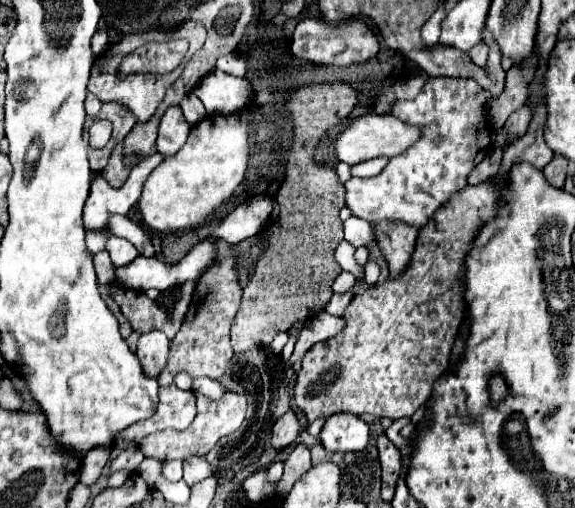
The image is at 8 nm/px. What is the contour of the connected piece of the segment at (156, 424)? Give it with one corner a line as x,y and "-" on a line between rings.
168,385
160,389
160,405
156,413
146,419
138,421
134,427
128,427
118,435
114,441
114,449
128,449
136,447
142,437
162,431
162,429
186,429
196,417
196,397
194,391
182,391
176,385

